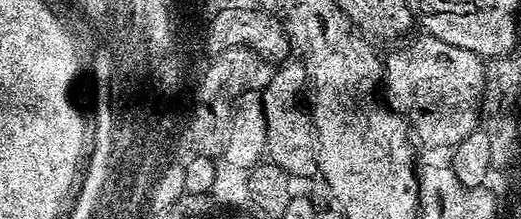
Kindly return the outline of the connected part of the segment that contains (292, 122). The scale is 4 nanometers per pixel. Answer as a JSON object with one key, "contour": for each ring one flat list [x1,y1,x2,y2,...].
{"contour":[[284,60,268,79,268,87,263,90,265,116,265,151,267,161,278,164,293,179,299,180,307,174,315,175,318,170,318,147,312,129,309,111,296,106,300,93,308,86,308,73,303,61]]}

